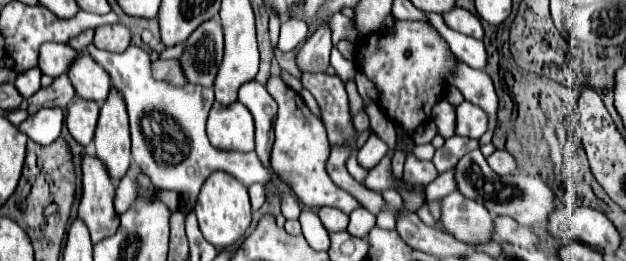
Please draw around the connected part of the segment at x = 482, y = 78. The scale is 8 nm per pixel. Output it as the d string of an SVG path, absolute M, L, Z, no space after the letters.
M458 62L458 72L450 84L456 86L468 102L472 102L472 104L476 104L488 112L490 130L488 130L488 134L484 134L480 138L480 146L488 144L492 140L492 130L496 126L496 108L498 108L498 98L496 98L490 76L482 70L472 70L470 66L464 66L462 62Z

